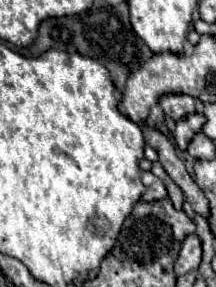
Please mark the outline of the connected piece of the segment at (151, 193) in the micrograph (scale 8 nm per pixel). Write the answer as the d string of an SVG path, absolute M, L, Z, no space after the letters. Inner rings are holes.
M144 171L144 173L142 173L142 183L146 185L144 195L140 197L142 203L162 201L162 199L166 197L166 187L164 187L164 183L162 183L158 177L154 177L150 171Z

